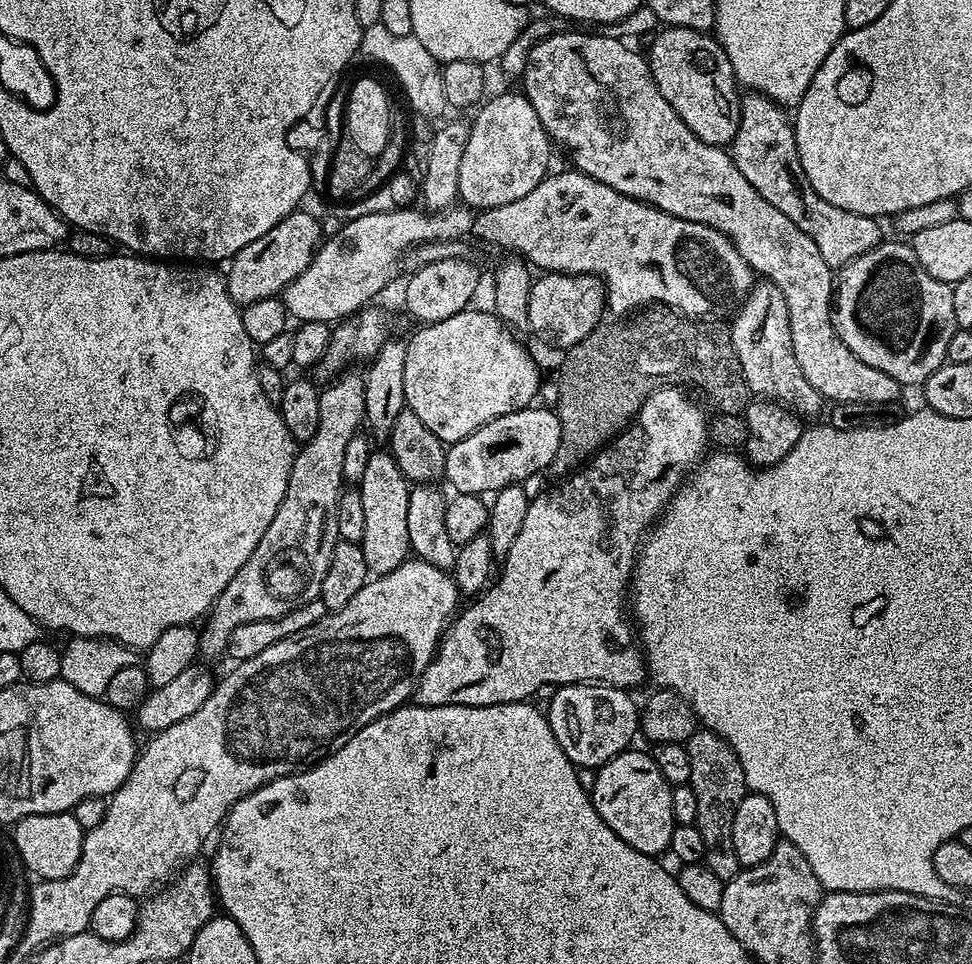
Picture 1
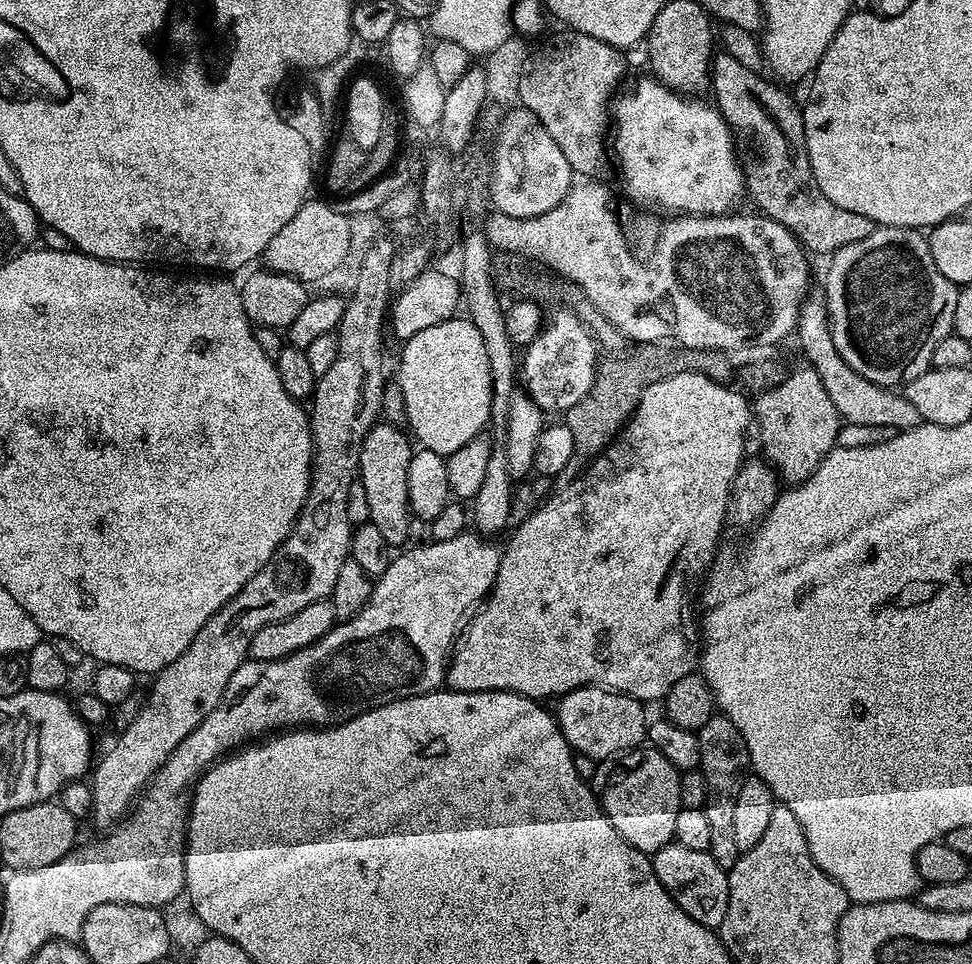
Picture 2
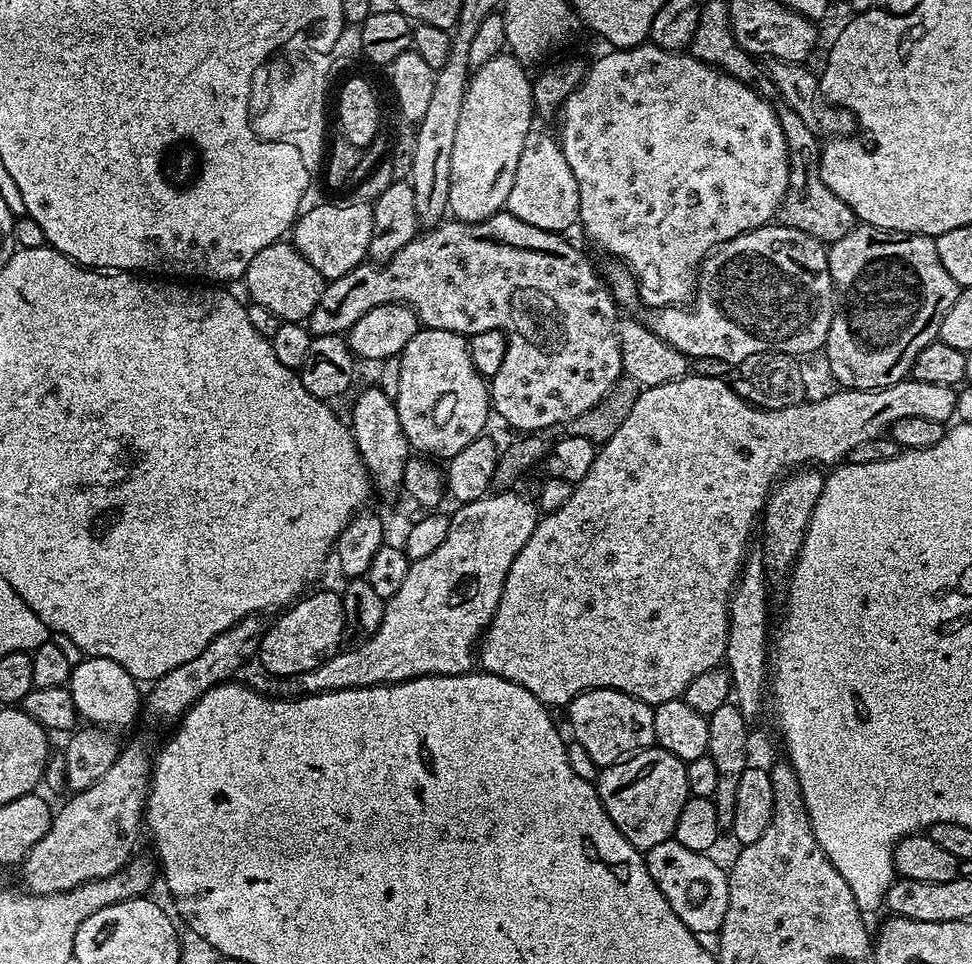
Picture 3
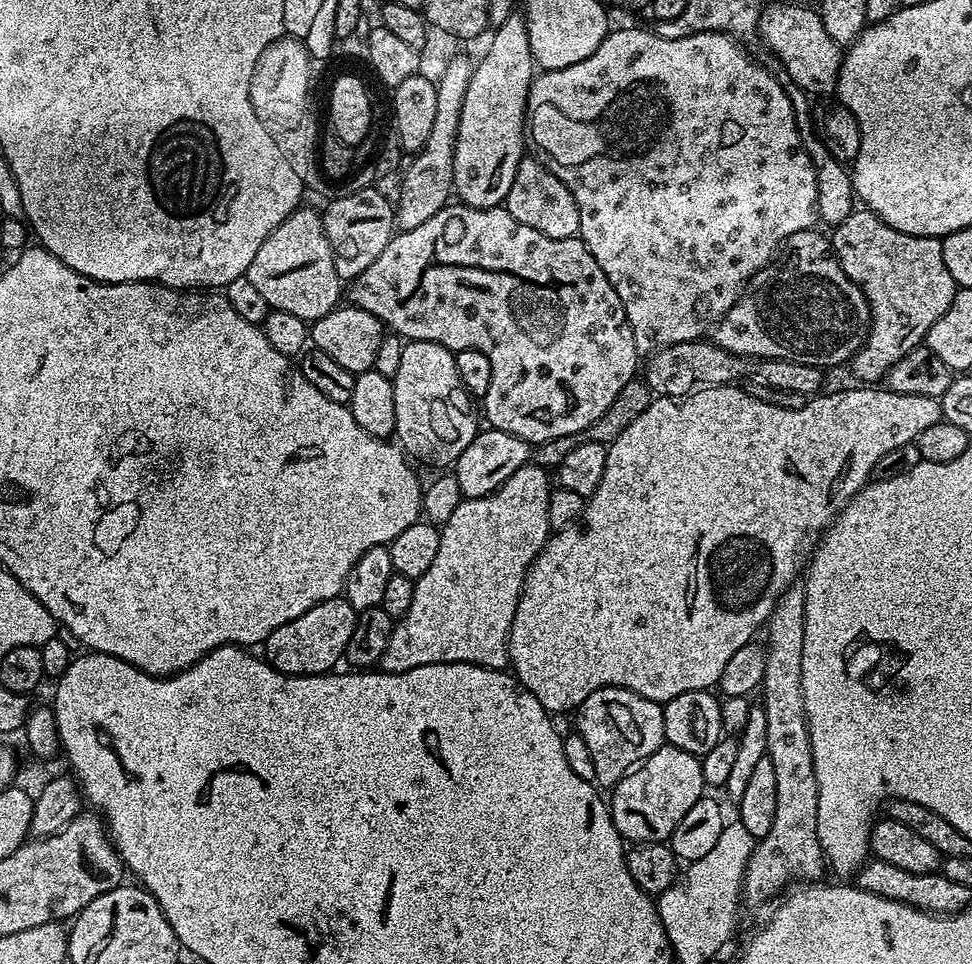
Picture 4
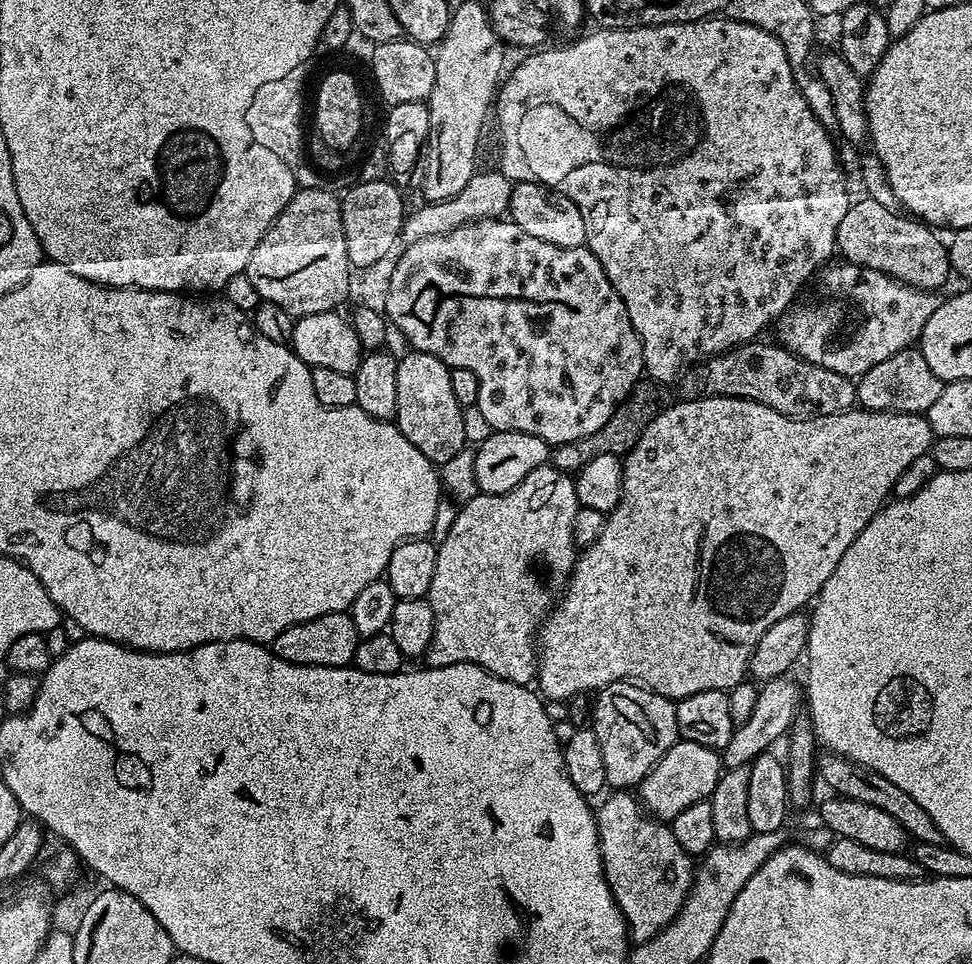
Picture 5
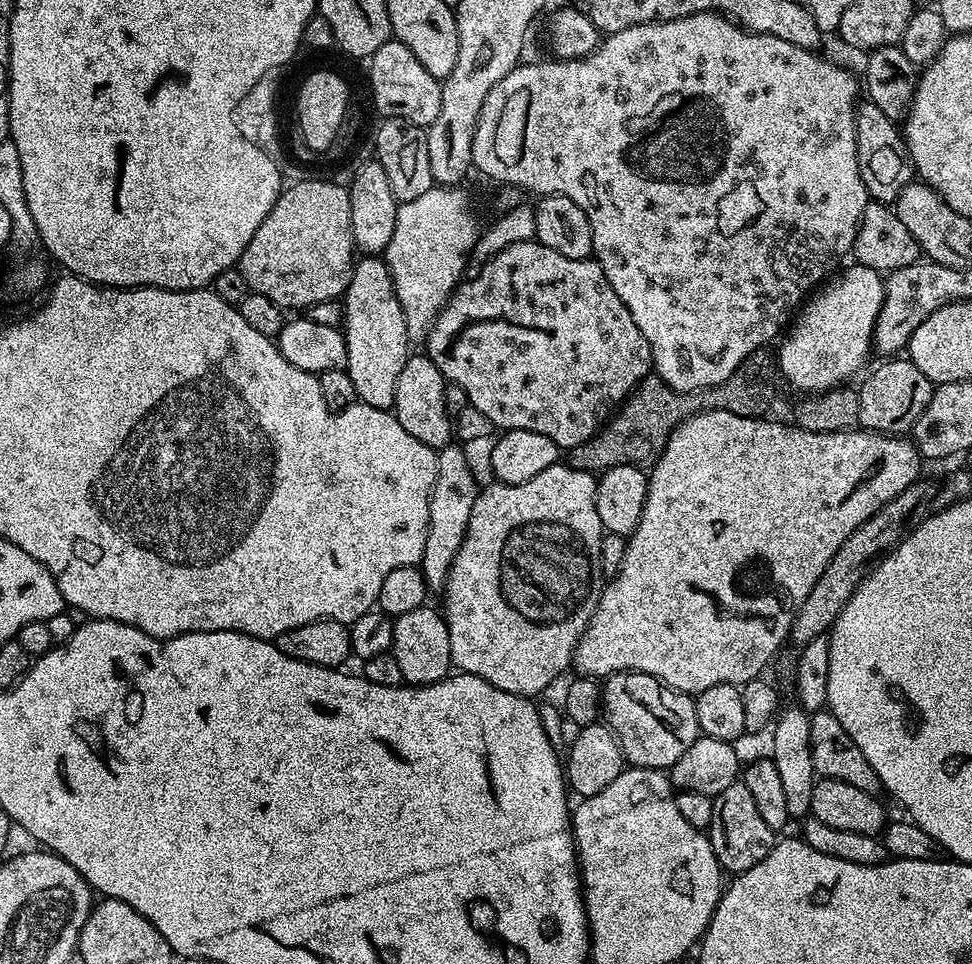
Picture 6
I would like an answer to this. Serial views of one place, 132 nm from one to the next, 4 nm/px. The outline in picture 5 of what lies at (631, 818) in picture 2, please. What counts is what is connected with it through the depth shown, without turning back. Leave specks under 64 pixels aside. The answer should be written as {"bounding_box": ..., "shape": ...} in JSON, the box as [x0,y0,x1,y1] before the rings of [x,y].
{"bounding_box":[638,739,722,822],"shape":[[[677,739],[639,784],[638,799],[649,816],[661,822],[671,822],[675,816],[682,814],[682,810],[686,810],[686,806],[694,806],[694,802],[709,799],[721,775],[722,756],[717,749]]]}

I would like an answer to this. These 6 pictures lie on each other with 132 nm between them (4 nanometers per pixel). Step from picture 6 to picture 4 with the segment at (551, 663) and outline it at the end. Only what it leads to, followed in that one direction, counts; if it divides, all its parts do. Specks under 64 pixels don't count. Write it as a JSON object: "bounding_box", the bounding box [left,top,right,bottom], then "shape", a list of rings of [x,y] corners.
{"bounding_box":[379,464,552,672],"shape":[[[524,464],[516,473],[509,475],[504,484],[495,494],[474,498],[473,500],[461,499],[460,505],[451,514],[449,520],[440,528],[440,541],[438,542],[438,554],[434,557],[434,563],[430,570],[422,574],[414,581],[414,599],[410,602],[410,610],[406,610],[404,616],[395,621],[390,634],[390,646],[382,654],[379,667],[385,672],[405,672],[414,670],[418,666],[430,666],[431,664],[477,664],[483,668],[498,668],[501,670],[509,667],[508,635],[510,626],[514,622],[514,614],[518,606],[518,598],[524,593],[524,579],[528,568],[535,560],[536,555],[544,548],[548,541],[550,527],[548,528],[548,511],[552,508],[552,492],[548,489],[548,476],[536,464]]]}

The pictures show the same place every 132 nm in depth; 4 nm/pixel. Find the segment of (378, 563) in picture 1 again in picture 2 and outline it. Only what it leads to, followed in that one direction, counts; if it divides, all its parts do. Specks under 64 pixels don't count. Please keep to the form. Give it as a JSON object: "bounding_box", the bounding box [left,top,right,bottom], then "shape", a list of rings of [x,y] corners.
{"bounding_box":[358,422,414,546],"shape":[[[377,422],[366,434],[362,442],[360,455],[360,471],[358,478],[366,490],[366,506],[370,506],[368,519],[378,526],[382,538],[386,538],[389,546],[400,544],[408,536],[408,520],[410,511],[407,498],[407,467],[414,453],[414,444],[395,424]]]}

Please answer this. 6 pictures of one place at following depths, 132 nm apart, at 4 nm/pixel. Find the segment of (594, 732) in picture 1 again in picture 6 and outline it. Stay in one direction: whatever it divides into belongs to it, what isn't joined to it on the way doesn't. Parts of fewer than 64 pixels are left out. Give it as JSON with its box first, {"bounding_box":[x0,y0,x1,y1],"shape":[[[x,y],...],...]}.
{"bounding_box":[602,672,702,770],"shape":[[[613,672],[602,684],[602,712],[606,723],[620,743],[624,759],[638,768],[658,768],[670,770],[690,746],[699,740],[702,733],[698,726],[695,699],[687,692],[675,692],[666,688],[659,680],[645,672]]]}

